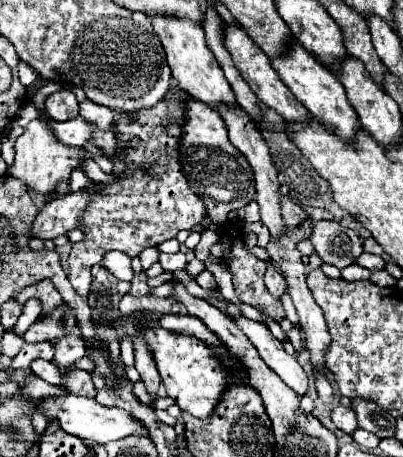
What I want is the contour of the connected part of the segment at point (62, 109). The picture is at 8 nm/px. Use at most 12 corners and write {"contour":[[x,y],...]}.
{"contour":[[58,90],[46,100],[52,120],[78,116],[74,92]]}

